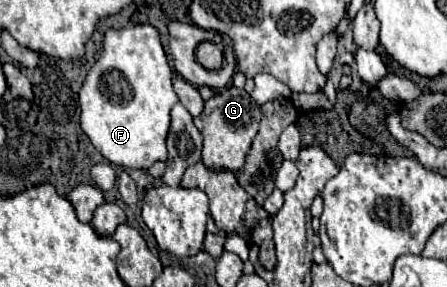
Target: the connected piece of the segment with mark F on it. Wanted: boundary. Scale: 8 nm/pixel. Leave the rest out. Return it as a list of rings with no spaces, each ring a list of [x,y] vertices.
[[[134,25],[124,29],[110,29],[104,35],[104,53],[90,69],[80,91],[80,125],[92,145],[114,165],[128,169],[150,169],[156,161],[166,161],[166,137],[170,129],[170,109],[178,103],[172,89],[172,69],[162,49],[156,27]]]

